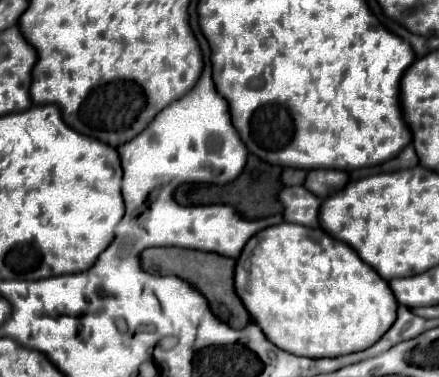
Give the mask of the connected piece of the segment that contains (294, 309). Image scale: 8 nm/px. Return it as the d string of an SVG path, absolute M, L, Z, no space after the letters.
M293 222L265 228L247 242L235 266L235 290L275 346L311 358L333 358L371 348L397 320L399 308L389 282L367 266L349 244L335 240L323 228L307 228Z

